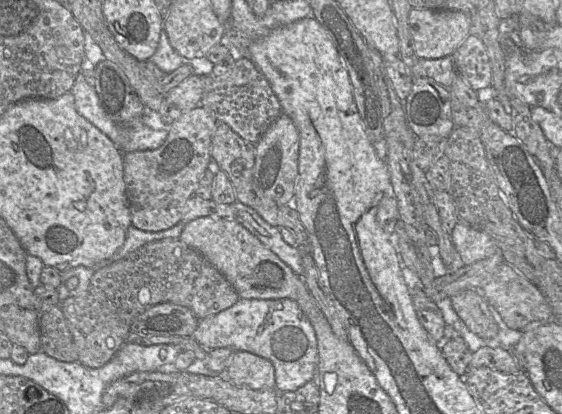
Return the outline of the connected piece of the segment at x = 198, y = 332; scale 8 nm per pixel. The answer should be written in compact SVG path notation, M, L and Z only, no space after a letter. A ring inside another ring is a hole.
M289 298L243 299L215 315L199 319L192 338L203 348L230 348L268 359L275 369L275 389L295 391L314 378L318 364L317 337L298 303Z

